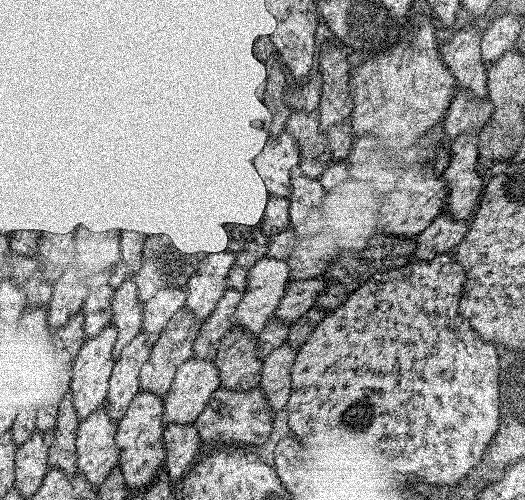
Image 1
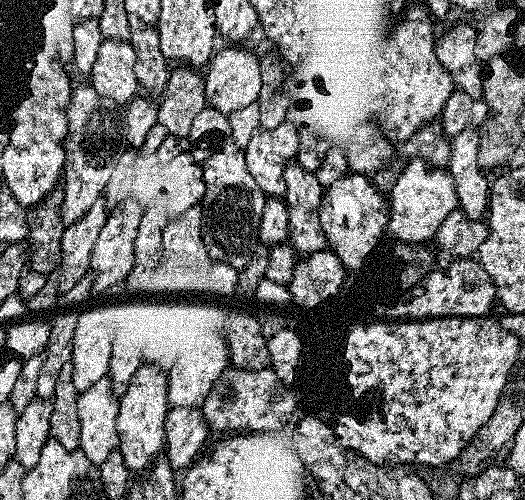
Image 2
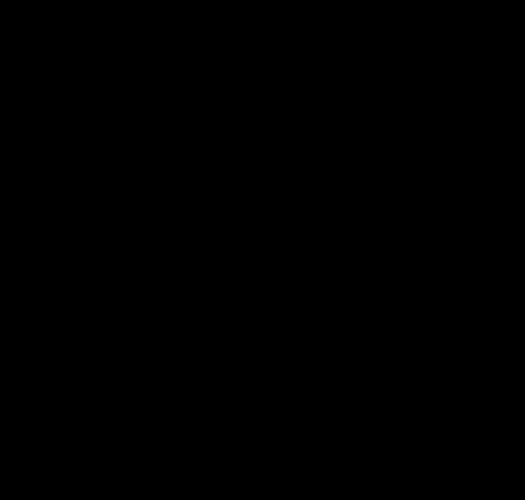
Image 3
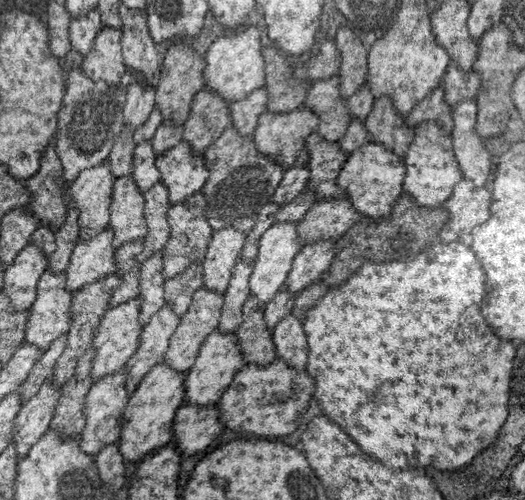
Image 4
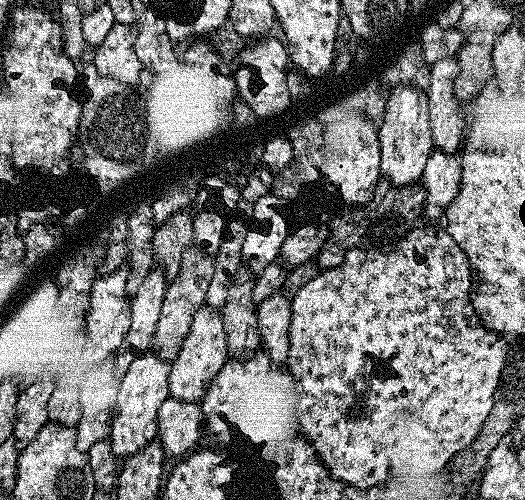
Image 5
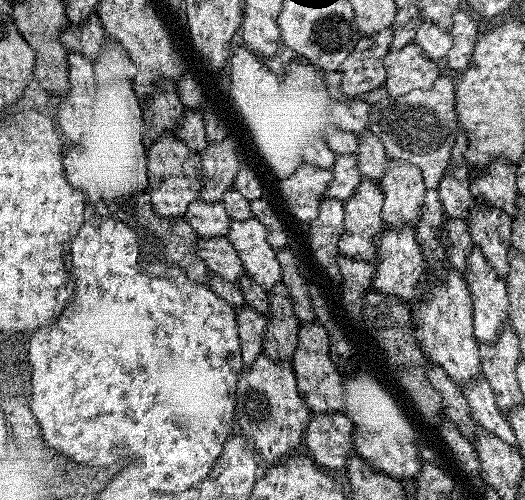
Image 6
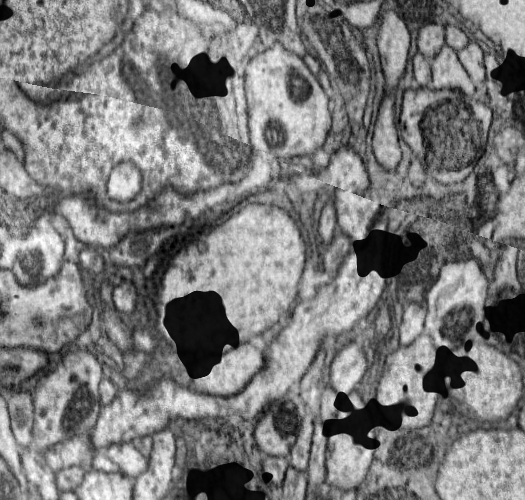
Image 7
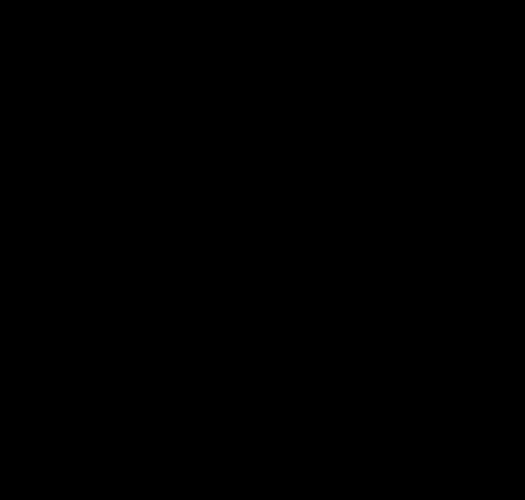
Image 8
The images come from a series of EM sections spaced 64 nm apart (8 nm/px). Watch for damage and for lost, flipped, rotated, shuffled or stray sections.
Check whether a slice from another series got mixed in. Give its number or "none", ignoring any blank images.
7

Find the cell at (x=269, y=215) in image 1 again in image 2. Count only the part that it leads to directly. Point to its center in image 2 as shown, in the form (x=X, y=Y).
(x=275, y=220)

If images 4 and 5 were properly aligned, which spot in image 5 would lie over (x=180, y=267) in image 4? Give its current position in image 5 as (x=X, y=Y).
(x=164, y=223)

